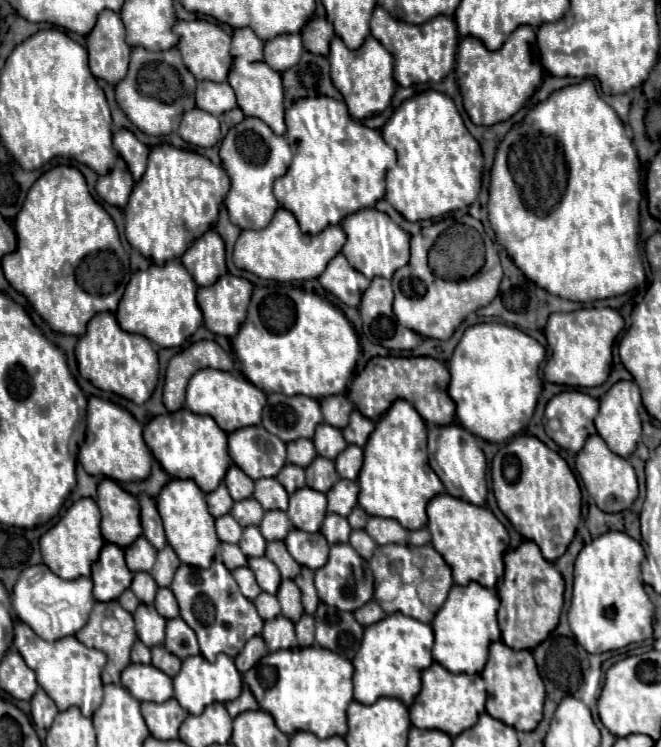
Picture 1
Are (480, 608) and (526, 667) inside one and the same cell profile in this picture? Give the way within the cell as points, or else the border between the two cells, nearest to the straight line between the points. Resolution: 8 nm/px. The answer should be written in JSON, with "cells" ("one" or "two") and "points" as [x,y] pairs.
{"cells":"two","points":[[481,674],[489,656],[489,647],[495,641],[501,640]]}

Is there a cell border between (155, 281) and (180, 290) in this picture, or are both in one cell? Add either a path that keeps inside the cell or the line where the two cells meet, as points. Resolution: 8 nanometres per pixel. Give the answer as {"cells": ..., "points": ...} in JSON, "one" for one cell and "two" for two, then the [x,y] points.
{"cells":"one","points":[[156,285]]}

